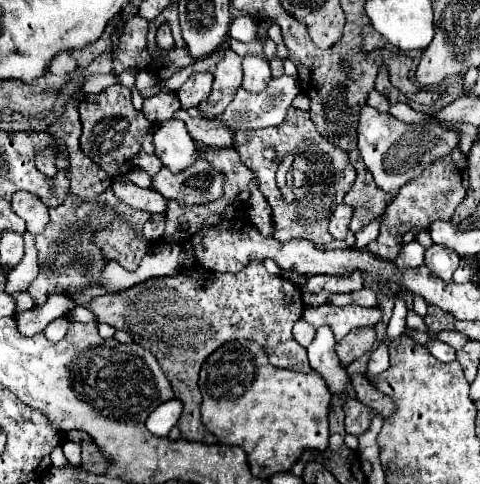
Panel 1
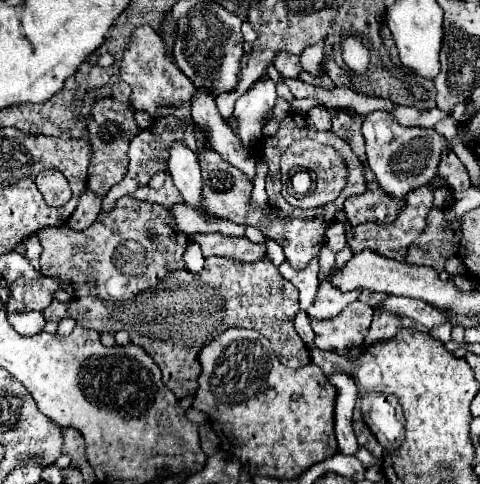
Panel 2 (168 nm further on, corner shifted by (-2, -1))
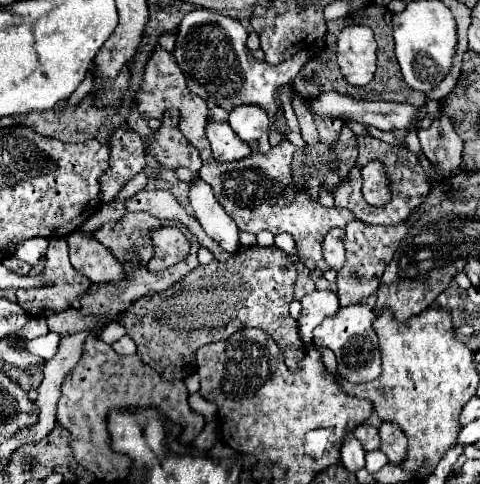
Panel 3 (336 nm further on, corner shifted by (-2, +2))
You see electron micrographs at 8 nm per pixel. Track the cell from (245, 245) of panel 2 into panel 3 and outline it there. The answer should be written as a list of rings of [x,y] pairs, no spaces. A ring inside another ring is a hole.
[[[160,189],[138,191],[138,193],[132,195],[132,199],[128,199],[126,209],[128,211],[146,211],[152,217],[158,217],[158,219],[170,219],[170,221],[184,223],[188,227],[188,231],[192,235],[196,235],[198,243],[214,253],[216,261],[228,261],[230,257],[234,257],[234,253],[228,253],[228,251],[220,249],[220,245],[204,233],[200,223],[192,215],[188,215],[184,211],[184,207],[180,207],[180,203],[176,201],[176,197],[170,191],[160,191]]]

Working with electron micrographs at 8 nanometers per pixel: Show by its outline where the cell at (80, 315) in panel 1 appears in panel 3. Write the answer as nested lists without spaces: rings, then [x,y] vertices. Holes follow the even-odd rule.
[[[50,331],[50,333],[46,333],[46,335],[38,337],[38,339],[26,341],[26,349],[28,349],[30,353],[42,357],[42,359],[50,359],[50,357],[56,353],[56,347],[58,347],[60,339],[62,339],[62,335]]]

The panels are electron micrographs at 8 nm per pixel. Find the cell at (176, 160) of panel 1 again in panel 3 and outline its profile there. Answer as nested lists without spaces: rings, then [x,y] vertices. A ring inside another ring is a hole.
[[[200,177],[190,181],[190,207],[194,209],[194,215],[198,219],[198,223],[202,225],[202,229],[220,243],[220,247],[224,251],[234,253],[238,249],[238,227],[236,223],[228,217],[228,213],[224,211],[224,207],[216,201],[212,187],[202,181]]]

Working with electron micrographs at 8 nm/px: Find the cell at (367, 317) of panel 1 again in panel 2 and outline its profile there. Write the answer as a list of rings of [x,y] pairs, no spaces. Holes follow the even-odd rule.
[[[352,302],[332,320],[312,320],[312,330],[316,334],[314,344],[350,360],[358,358],[366,350],[364,338],[370,328],[372,314],[374,310],[368,304]]]

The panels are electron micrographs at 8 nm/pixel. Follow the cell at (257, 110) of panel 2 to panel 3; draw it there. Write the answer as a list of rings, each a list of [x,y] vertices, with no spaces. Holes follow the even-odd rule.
[[[238,105],[230,111],[228,123],[242,141],[256,141],[266,133],[270,119],[258,105]]]

